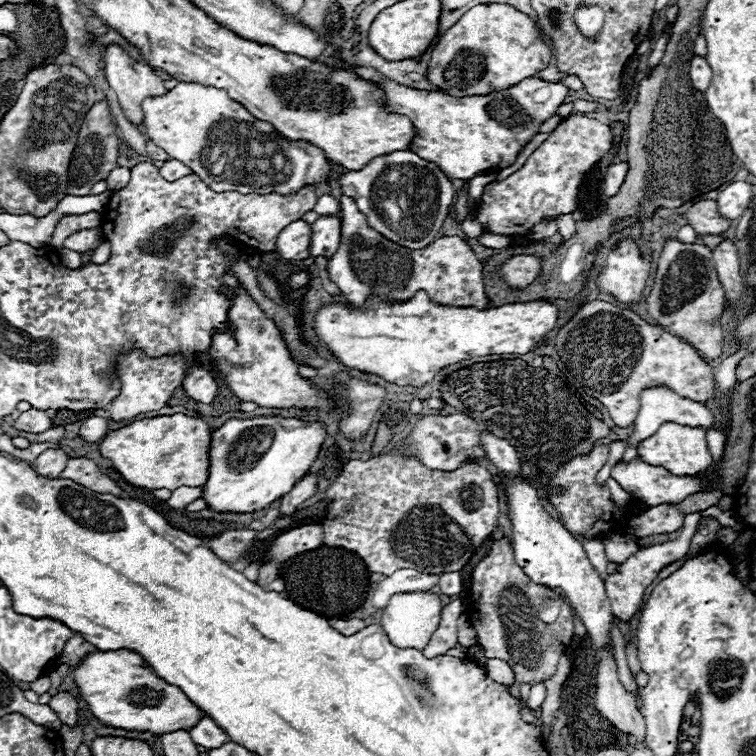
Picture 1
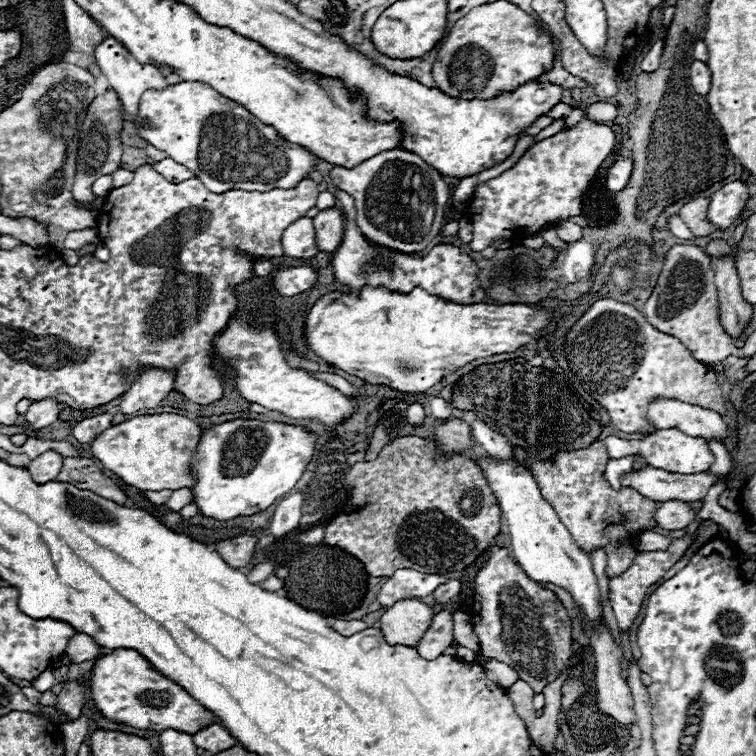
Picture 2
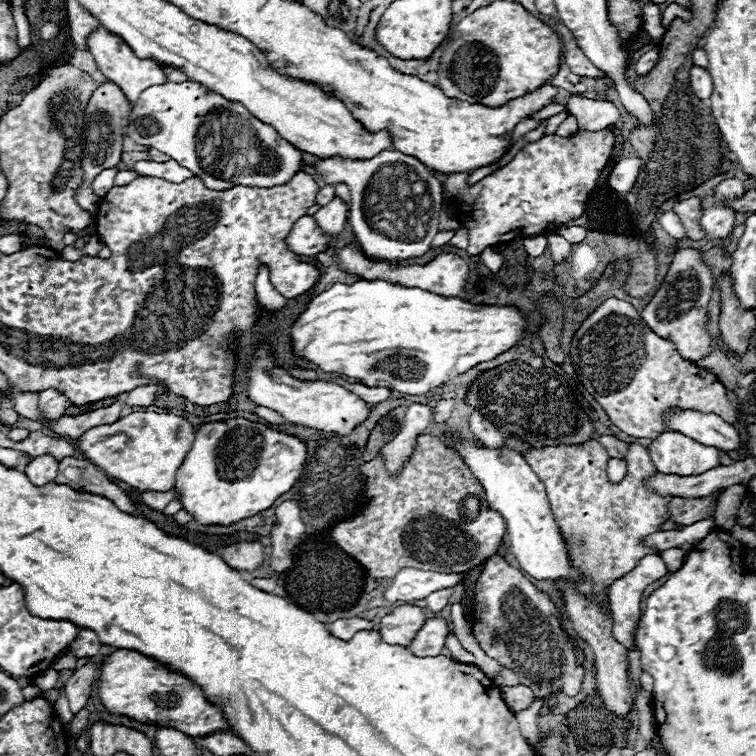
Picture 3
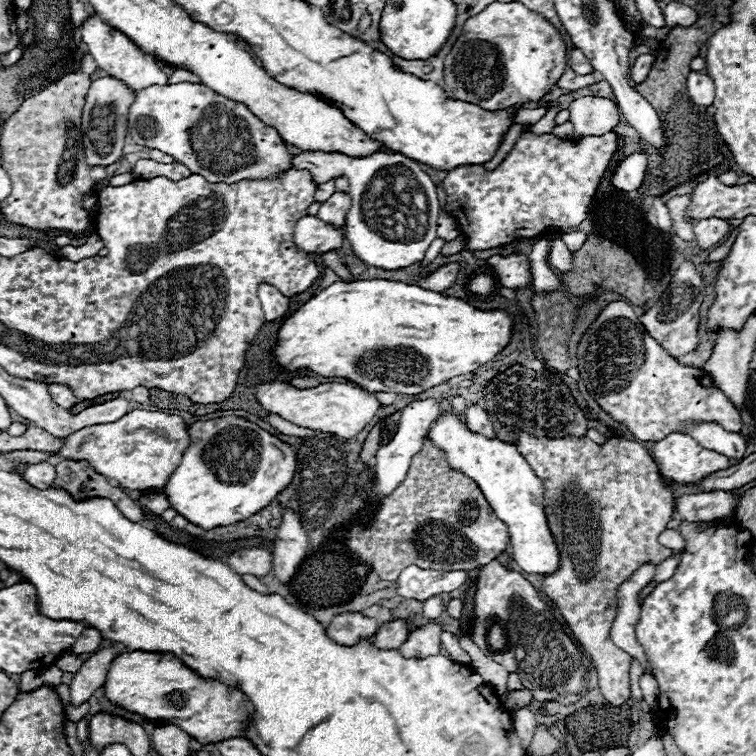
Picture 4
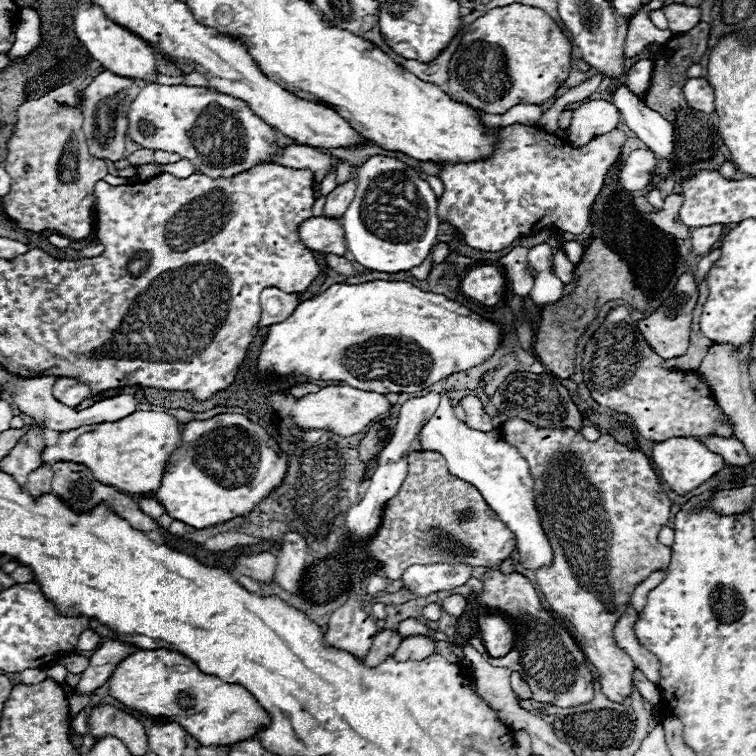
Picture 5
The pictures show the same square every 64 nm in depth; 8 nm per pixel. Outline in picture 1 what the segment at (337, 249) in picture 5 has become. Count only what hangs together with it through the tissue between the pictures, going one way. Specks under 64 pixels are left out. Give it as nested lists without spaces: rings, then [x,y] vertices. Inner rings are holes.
[[[296,220],[278,234],[278,254],[286,260],[304,260],[310,258],[312,226],[304,220]]]

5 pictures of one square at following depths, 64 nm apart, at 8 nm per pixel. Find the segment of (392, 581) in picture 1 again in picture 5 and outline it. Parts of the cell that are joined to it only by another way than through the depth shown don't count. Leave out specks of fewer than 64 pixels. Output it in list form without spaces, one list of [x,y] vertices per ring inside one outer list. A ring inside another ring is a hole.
[[[414,564],[402,574],[404,586],[416,596],[428,596],[438,590],[454,590],[472,576],[472,566],[468,564]]]

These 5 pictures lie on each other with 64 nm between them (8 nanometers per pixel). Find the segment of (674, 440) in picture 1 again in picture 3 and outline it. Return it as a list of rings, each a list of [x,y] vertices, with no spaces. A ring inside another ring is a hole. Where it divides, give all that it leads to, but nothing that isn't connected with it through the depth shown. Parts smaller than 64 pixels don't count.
[[[664,432],[648,446],[658,472],[676,476],[698,476],[720,466],[716,448],[704,446],[680,432]],[[600,436],[600,444],[608,448],[610,456],[621,456],[623,458],[628,451],[628,446],[624,446],[624,441],[616,440],[614,436]]]

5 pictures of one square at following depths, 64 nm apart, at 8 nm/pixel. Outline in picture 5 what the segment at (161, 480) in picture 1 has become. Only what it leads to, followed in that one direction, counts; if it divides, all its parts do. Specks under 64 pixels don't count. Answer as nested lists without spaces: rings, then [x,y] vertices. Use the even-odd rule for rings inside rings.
[[[136,410],[122,420],[98,424],[98,430],[80,426],[74,430],[60,432],[58,442],[44,450],[44,462],[84,464],[106,486],[130,494],[146,494],[154,492],[160,486],[166,460],[170,452],[176,450],[180,444],[180,422],[174,416],[166,412]]]

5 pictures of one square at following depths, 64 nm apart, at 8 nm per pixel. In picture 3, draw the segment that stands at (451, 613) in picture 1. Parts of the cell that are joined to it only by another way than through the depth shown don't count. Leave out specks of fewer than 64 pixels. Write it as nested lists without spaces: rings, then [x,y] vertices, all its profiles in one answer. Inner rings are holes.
[[[430,618],[414,636],[410,646],[406,646],[414,656],[428,658],[438,656],[444,648],[444,640],[448,634],[448,624],[442,618]]]

